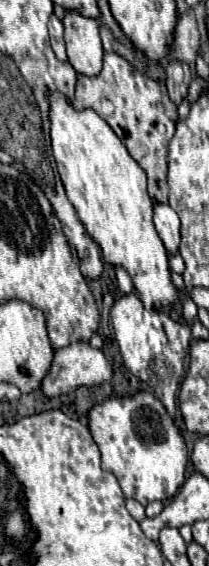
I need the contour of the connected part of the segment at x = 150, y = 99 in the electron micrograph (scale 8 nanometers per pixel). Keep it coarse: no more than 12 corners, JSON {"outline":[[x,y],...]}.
{"outline":[[105,54],[95,78],[77,76],[71,104],[99,112],[167,204],[167,142],[177,106],[165,82]]}

